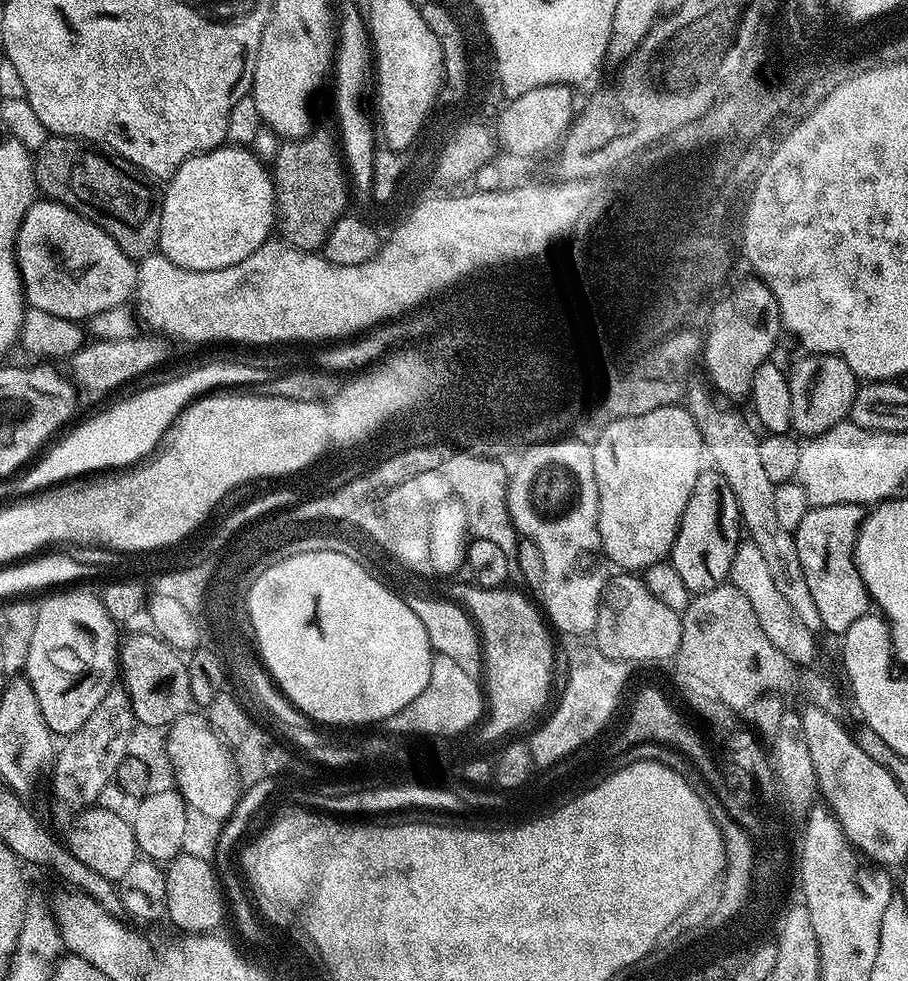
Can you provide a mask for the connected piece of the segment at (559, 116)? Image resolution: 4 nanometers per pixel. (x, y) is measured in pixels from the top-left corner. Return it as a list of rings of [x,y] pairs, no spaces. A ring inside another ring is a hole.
[[[551,84],[538,86],[534,90],[526,90],[526,94],[509,99],[500,112],[500,121],[494,124],[494,135],[499,147],[518,156],[536,156],[547,148],[555,149],[563,141],[564,133],[572,126],[574,108],[572,112],[573,89],[566,84]]]

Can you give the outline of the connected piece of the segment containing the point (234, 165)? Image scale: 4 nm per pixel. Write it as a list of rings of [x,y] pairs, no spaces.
[[[221,146],[215,148],[212,152],[202,152],[198,156],[191,156],[185,164],[180,165],[176,169],[176,173],[167,181],[168,189],[163,189],[162,203],[160,205],[160,213],[162,214],[162,222],[160,223],[160,246],[159,251],[170,262],[174,262],[178,266],[182,266],[191,272],[205,272],[206,270],[218,270],[225,268],[231,264],[237,264],[246,259],[250,254],[254,254],[254,250],[258,250],[258,246],[262,246],[270,239],[274,232],[276,223],[276,188],[272,184],[272,173],[263,164],[258,157],[244,146]]]

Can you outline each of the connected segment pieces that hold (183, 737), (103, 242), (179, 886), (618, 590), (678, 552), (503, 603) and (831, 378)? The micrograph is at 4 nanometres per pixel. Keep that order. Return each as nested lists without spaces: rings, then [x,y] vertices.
[[[189,710],[173,724],[167,725],[166,741],[168,764],[172,767],[175,787],[184,798],[185,804],[194,812],[201,812],[209,818],[224,822],[234,811],[240,800],[242,783],[237,769],[232,767],[228,752],[217,743],[214,731],[207,719],[196,710]]]
[[[47,198],[33,199],[32,205],[26,210],[26,214],[22,218],[22,226],[16,231],[16,268],[20,272],[20,282],[24,285],[24,299],[31,307],[37,308],[38,310],[46,310],[46,314],[54,314],[67,320],[84,322],[87,321],[89,316],[102,314],[102,310],[110,310],[110,306],[128,304],[133,299],[136,290],[137,267],[137,261],[131,260],[120,249],[118,242],[114,242],[114,238],[110,238],[110,234],[106,234],[106,230],[102,230],[94,222],[82,218],[82,214],[78,214],[74,210],[62,206],[57,200]]]
[[[181,852],[167,861],[164,873],[163,899],[168,902],[168,920],[184,934],[212,934],[224,920],[226,897],[217,873],[209,861]]]
[[[616,574],[604,586],[604,593],[598,606],[598,618],[594,629],[594,644],[602,654],[612,660],[660,660],[673,659],[682,638],[681,613],[670,610],[658,602],[654,594],[636,574]]]
[[[716,470],[701,471],[698,482],[686,502],[686,510],[680,519],[676,537],[672,543],[670,563],[678,570],[682,582],[686,582],[689,592],[695,594],[714,590],[729,579],[732,571],[733,545],[728,545],[724,532],[720,529],[720,488],[722,477]]]
[[[488,588],[483,592],[468,592],[468,604],[472,606],[471,615],[474,617],[478,625],[478,631],[482,637],[482,680],[486,685],[486,716],[492,719],[492,732],[502,732],[505,736],[508,736],[504,728],[510,729],[512,733],[520,730],[520,727],[522,727],[535,712],[543,710],[544,703],[548,700],[548,691],[552,688],[552,640],[548,637],[550,628],[546,623],[545,617],[538,611],[538,608],[538,613],[536,613],[535,606],[520,592],[494,592],[494,590],[489,590]]]
[[[804,354],[804,357],[786,372],[790,386],[792,427],[801,437],[820,436],[851,413],[852,400],[856,396],[858,378],[841,356]]]

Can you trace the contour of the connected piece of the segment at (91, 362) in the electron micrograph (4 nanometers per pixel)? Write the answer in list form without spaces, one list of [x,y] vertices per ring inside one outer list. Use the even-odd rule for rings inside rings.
[[[137,334],[134,338],[126,338],[122,342],[93,339],[68,357],[66,372],[83,395],[85,392],[90,399],[96,400],[99,396],[122,387],[127,380],[136,380],[139,376],[146,375],[151,368],[158,367],[167,358],[168,347],[169,341],[159,334]]]

